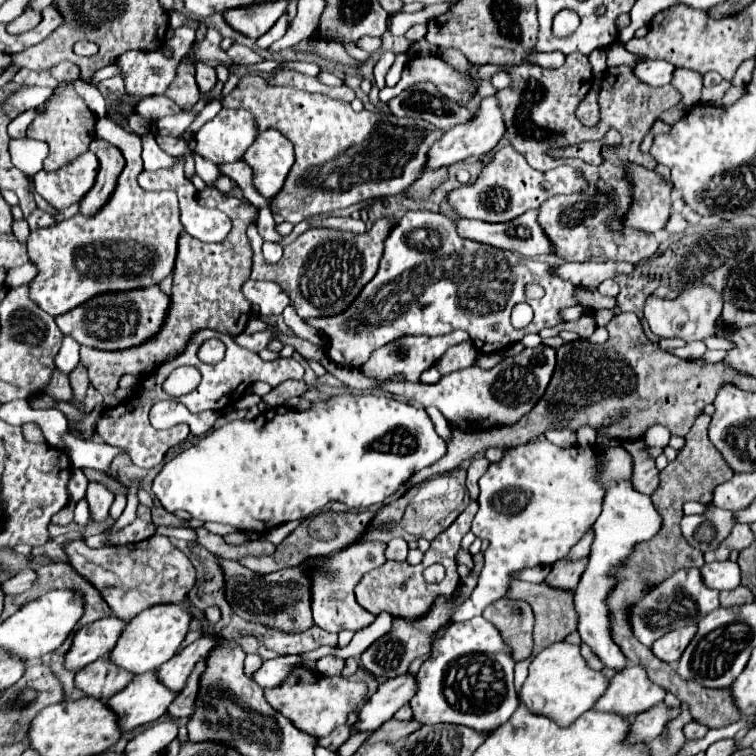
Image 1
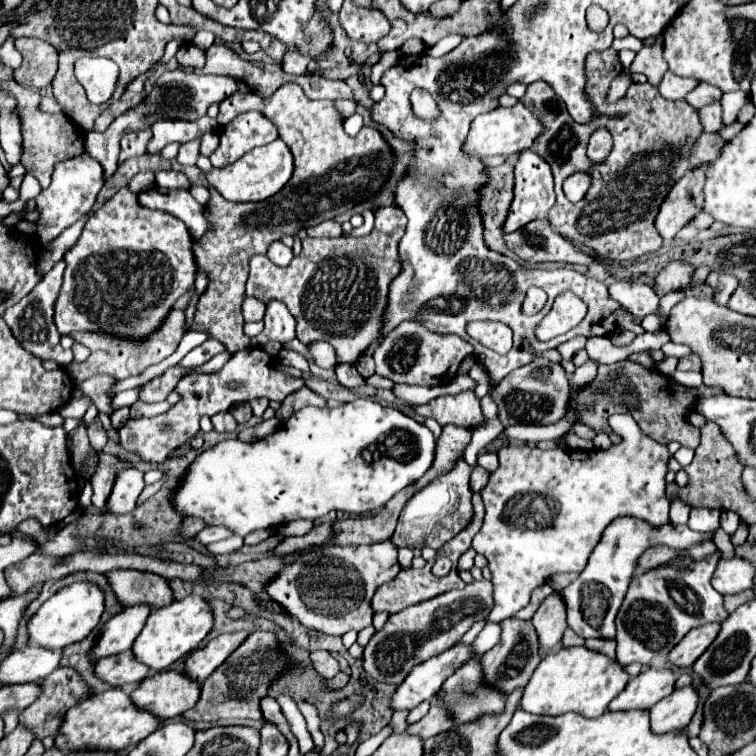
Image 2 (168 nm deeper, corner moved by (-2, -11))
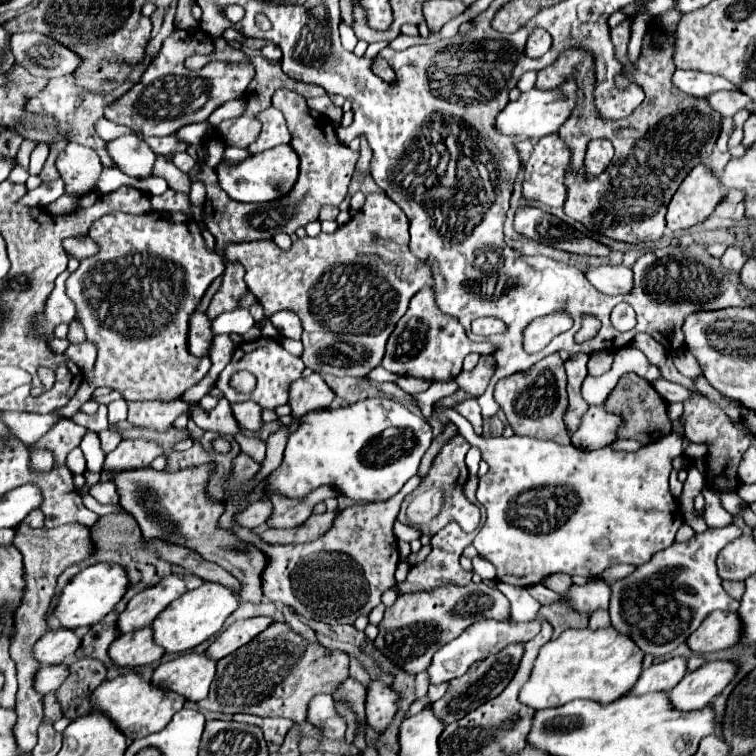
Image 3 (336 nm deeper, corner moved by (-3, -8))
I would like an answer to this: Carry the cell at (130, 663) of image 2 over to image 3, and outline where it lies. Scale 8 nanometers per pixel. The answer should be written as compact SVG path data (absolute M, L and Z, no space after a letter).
M150 626L122 634L110 646L110 658L120 666L144 666L160 660L162 656L164 656L162 648L154 646Z

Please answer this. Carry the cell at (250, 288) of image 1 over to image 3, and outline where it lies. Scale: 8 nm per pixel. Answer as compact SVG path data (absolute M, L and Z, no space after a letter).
M280 310L276 314L270 316L274 328L284 336L284 338L294 338L294 340L300 340L302 336L302 324L300 324L300 318L298 314L290 312L290 310Z

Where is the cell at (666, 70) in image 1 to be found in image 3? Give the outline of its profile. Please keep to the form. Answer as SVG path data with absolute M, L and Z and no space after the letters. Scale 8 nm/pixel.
M676 70L674 84L682 88L682 92L698 98L706 98L718 90L740 90L736 84L730 84L726 78L698 70Z

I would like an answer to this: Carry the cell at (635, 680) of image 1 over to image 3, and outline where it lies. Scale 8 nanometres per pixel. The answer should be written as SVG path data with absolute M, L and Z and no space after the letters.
M676 656L660 664L652 664L648 670L644 670L630 692L632 694L668 692L684 678L684 674L686 674L686 658Z

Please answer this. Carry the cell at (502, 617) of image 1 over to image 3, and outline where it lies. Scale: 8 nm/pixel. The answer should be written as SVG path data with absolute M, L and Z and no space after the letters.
M510 644L510 646L504 648L502 652L498 652L498 654L494 654L494 656L488 656L486 660L476 662L464 676L450 680L448 692L446 692L438 702L432 704L436 716L438 716L444 724L450 724L450 722L454 722L454 720L460 720L460 718L466 716L468 712L476 710L476 708L482 706L484 702L488 702L490 698L496 698L496 696L508 686L508 682L512 680L516 668L518 668L518 664L520 664L522 652L524 652L524 646L522 646L522 644Z

